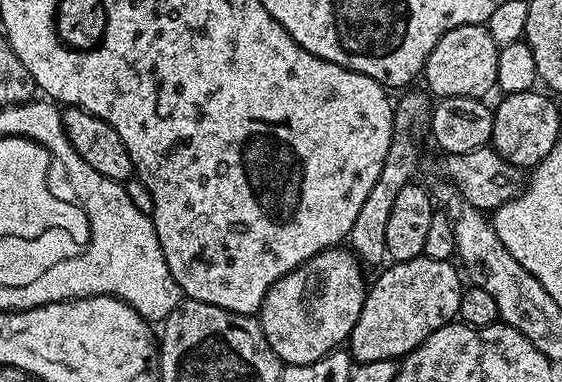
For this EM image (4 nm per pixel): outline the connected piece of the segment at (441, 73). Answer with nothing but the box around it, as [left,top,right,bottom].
[422,25,501,99]

